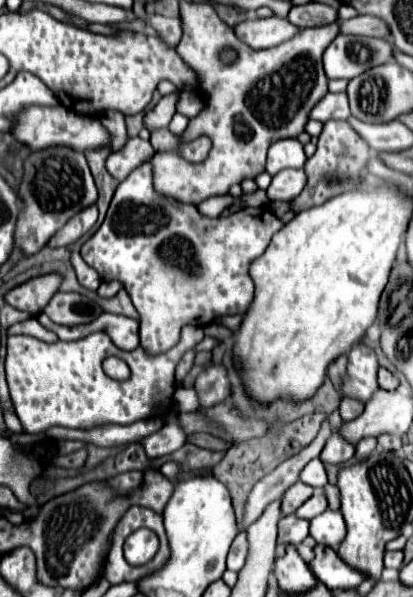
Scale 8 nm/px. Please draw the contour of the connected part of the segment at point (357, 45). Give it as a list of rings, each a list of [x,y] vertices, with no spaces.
[[[337,35],[323,53],[323,65],[329,79],[353,79],[371,67],[393,61],[393,43],[377,37]]]

